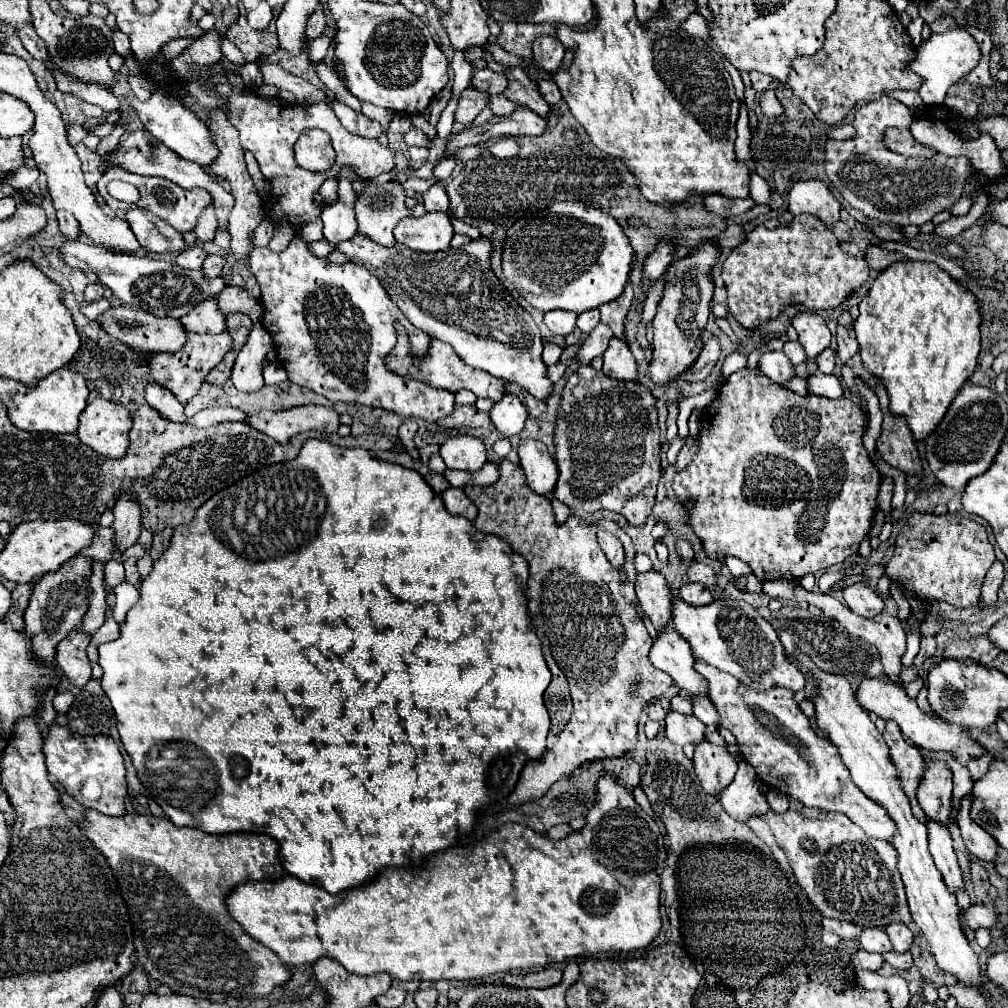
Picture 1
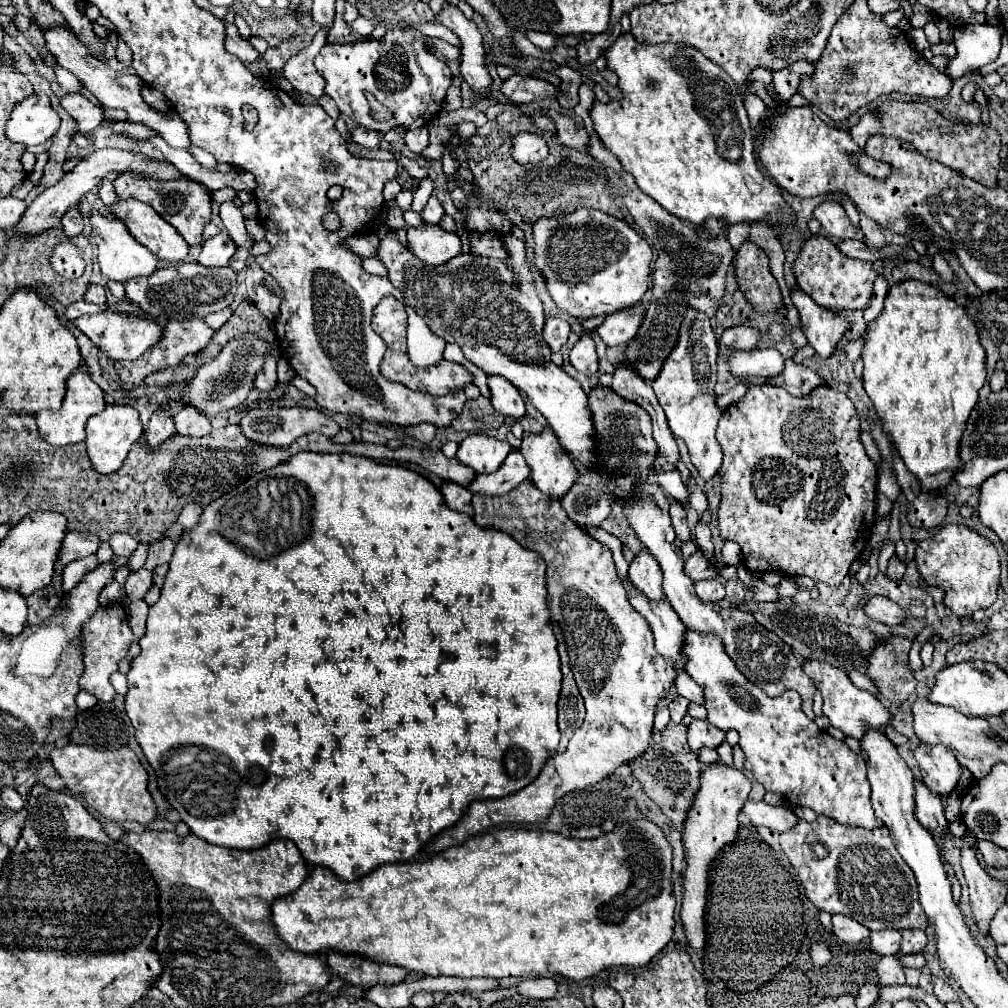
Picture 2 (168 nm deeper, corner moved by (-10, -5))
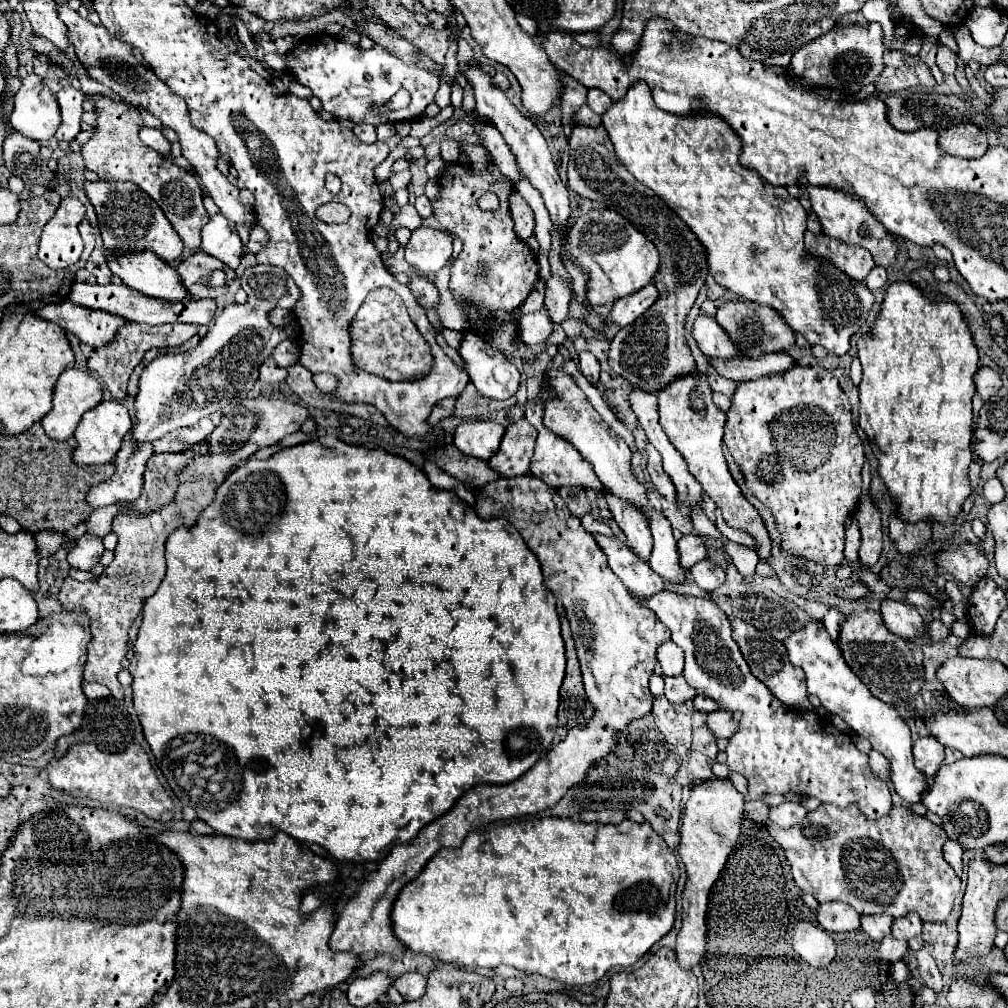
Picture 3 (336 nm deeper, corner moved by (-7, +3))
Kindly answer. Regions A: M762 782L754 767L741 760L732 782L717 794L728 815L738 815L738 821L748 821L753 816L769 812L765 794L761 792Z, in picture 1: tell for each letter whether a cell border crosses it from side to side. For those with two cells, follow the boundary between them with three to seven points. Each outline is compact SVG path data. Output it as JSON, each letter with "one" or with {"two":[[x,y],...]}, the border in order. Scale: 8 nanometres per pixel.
{"A":"one"}

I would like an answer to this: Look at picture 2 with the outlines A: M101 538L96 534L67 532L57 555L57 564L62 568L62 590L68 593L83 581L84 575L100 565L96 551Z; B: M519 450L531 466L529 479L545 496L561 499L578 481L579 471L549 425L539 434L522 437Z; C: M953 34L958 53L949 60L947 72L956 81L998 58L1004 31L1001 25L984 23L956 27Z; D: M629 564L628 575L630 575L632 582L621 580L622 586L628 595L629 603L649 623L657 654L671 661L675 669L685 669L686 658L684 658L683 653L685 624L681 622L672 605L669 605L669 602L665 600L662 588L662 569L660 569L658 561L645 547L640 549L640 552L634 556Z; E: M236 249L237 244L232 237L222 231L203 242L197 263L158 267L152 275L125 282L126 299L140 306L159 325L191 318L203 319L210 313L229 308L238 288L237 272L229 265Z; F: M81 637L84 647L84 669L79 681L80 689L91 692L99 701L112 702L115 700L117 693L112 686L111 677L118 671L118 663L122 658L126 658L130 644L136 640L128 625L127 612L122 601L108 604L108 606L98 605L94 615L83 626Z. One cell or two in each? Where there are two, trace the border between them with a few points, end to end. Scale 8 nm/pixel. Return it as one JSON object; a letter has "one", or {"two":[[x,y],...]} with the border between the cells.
{"A":{"two":[[94,553],[77,559],[60,566]]},"B":"one","C":"one","D":{"two":[[632,581],[647,597],[653,600],[664,599]]},"E":{"two":[[197,263],[199,262],[205,266],[228,265]]},"F":"one"}

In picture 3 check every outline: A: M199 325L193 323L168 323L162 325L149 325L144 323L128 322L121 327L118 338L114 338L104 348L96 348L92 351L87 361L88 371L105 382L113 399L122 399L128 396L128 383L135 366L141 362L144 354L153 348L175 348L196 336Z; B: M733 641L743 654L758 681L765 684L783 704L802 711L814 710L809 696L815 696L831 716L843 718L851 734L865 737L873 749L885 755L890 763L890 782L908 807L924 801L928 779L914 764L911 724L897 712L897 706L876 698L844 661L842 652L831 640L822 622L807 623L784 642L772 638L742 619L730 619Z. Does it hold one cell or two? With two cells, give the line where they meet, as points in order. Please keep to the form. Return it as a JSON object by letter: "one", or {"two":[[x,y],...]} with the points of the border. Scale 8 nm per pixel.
{"A":"one","B":{"two":[[784,642],[783,645],[788,659],[804,673],[806,689],[809,695]]}}

